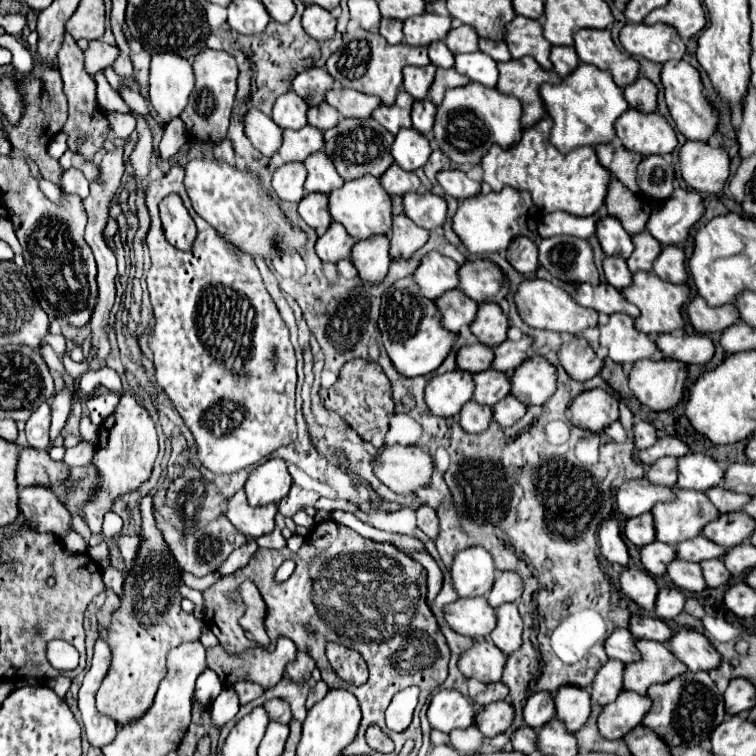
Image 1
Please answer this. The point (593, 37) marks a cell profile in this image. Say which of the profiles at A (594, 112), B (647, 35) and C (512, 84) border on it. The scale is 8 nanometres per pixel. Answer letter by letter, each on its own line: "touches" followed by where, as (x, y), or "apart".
A: touches (604, 70)
B: touches (629, 54)
C: apart

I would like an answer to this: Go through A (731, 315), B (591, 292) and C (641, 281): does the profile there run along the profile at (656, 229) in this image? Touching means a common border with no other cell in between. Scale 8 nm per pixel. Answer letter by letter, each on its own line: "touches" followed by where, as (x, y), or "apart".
A: apart
B: apart
C: apart

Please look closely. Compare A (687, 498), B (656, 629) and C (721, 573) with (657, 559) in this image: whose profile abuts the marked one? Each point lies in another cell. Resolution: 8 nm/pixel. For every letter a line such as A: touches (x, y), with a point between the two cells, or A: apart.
A: touches (663, 542)
B: apart
C: apart

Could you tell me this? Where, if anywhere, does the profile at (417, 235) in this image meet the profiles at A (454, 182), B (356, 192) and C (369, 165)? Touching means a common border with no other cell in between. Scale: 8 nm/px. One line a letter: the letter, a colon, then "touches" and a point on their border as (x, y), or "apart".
A: apart
B: touches (391, 226)
C: apart

